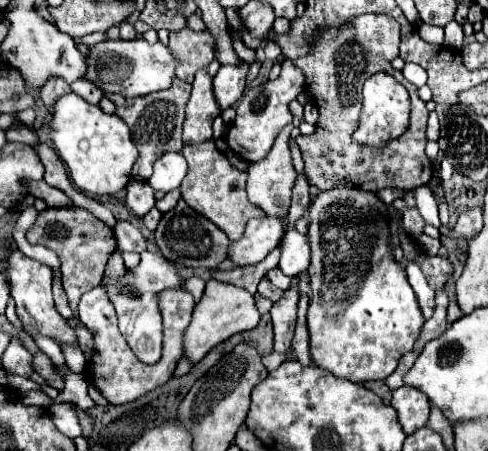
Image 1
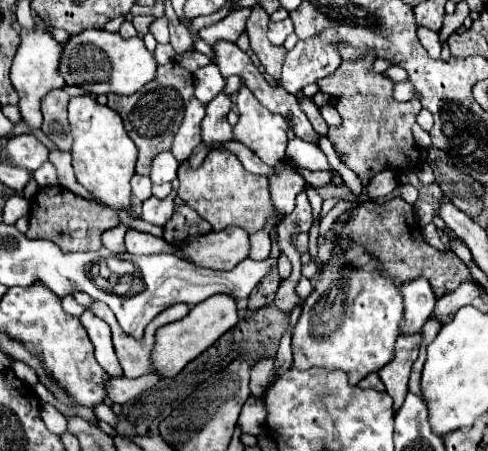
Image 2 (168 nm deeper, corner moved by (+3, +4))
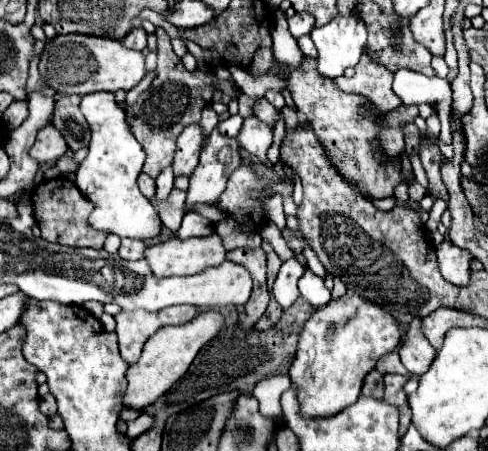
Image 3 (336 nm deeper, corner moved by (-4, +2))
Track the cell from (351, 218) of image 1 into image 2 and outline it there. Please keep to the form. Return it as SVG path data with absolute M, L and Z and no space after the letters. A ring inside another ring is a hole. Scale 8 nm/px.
M333 249L331 261L321 271L321 277L315 281L315 289L311 297L303 303L303 313L293 329L293 367L311 369L325 367L329 371L343 371L349 377L351 385L357 385L363 377L373 371L379 371L393 357L393 347L397 337L401 335L403 321L403 297L399 287L383 277L379 271L355 271L351 267L339 265L337 257L341 251Z

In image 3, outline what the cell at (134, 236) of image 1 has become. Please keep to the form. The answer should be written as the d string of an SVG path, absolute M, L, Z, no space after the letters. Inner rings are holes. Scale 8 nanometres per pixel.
M122 239L122 245L118 249L118 255L122 259L144 259L144 251L146 251L148 243L140 241L140 239Z

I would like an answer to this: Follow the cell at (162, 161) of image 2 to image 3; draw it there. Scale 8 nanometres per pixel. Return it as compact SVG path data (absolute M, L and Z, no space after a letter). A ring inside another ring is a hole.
M166 167L156 177L156 199L166 199L172 189L174 189L174 173L172 173L172 167Z

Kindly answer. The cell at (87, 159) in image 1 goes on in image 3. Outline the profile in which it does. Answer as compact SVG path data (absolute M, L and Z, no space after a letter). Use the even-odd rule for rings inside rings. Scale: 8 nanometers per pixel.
M92 93L84 95L80 111L90 125L90 145L88 155L76 171L76 187L84 197L94 203L90 215L90 225L98 231L116 233L130 239L152 239L160 231L160 219L154 205L140 193L138 175L144 165L144 149L134 139L126 123L126 113L116 105L112 93Z

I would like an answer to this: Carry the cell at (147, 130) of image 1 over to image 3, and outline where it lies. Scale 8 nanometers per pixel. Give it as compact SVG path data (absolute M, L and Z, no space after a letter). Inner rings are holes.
M158 27L156 29L156 37L158 37L158 75L152 81L152 85L136 99L136 103L132 107L126 109L126 117L128 117L128 125L136 137L136 141L144 147L146 151L146 163L144 163L144 173L148 173L150 177L158 177L158 173L168 167L172 163L174 151L176 151L176 137L178 133L190 125L190 123L198 123L200 121L200 113L204 109L204 105L210 103L212 97L212 87L218 85L220 89L224 89L230 97L238 95L238 91L232 89L230 81L218 81L208 77L202 71L188 71L180 57L174 55L172 45L170 45L170 37L168 33Z

